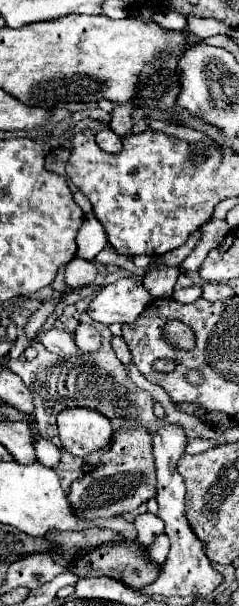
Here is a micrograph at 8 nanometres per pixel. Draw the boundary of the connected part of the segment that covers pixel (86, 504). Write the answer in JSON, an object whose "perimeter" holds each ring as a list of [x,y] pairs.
{"perimeter":[[[142,423],[132,427],[122,427],[116,431],[108,449],[102,449],[100,465],[84,473],[84,477],[72,481],[68,503],[76,517],[82,521],[124,517],[136,511],[140,503],[156,497],[156,467],[152,455],[152,435]]]}

